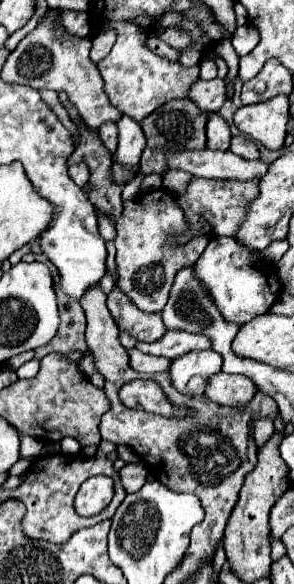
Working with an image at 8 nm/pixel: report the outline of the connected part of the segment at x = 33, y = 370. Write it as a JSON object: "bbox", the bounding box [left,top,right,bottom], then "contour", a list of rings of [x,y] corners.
{"bbox":[16,360,40,378],"contour":[[[30,360],[24,366],[20,366],[16,370],[16,374],[18,374],[18,378],[34,378],[38,374],[38,370],[40,370],[40,362],[38,360]]]}

